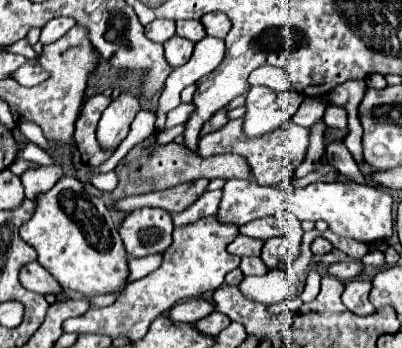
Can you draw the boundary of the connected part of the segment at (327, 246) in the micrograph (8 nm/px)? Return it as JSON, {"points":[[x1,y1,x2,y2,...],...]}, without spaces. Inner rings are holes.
{"points":[[316,237,314,241,312,241,312,253,314,255,326,255,326,253,330,253,334,249,334,245,328,241,328,239,324,239,324,237]]}

